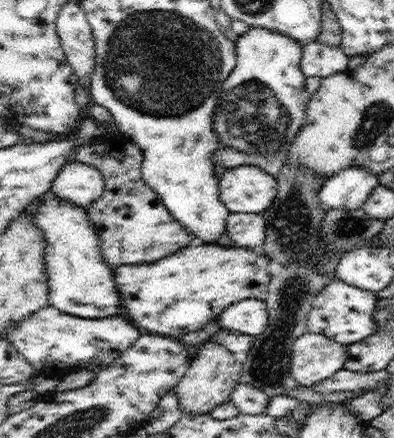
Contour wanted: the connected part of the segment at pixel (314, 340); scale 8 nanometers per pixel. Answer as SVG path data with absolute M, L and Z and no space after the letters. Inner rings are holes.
M307 332L296 341L292 373L304 386L312 387L344 369L348 349L321 333Z

